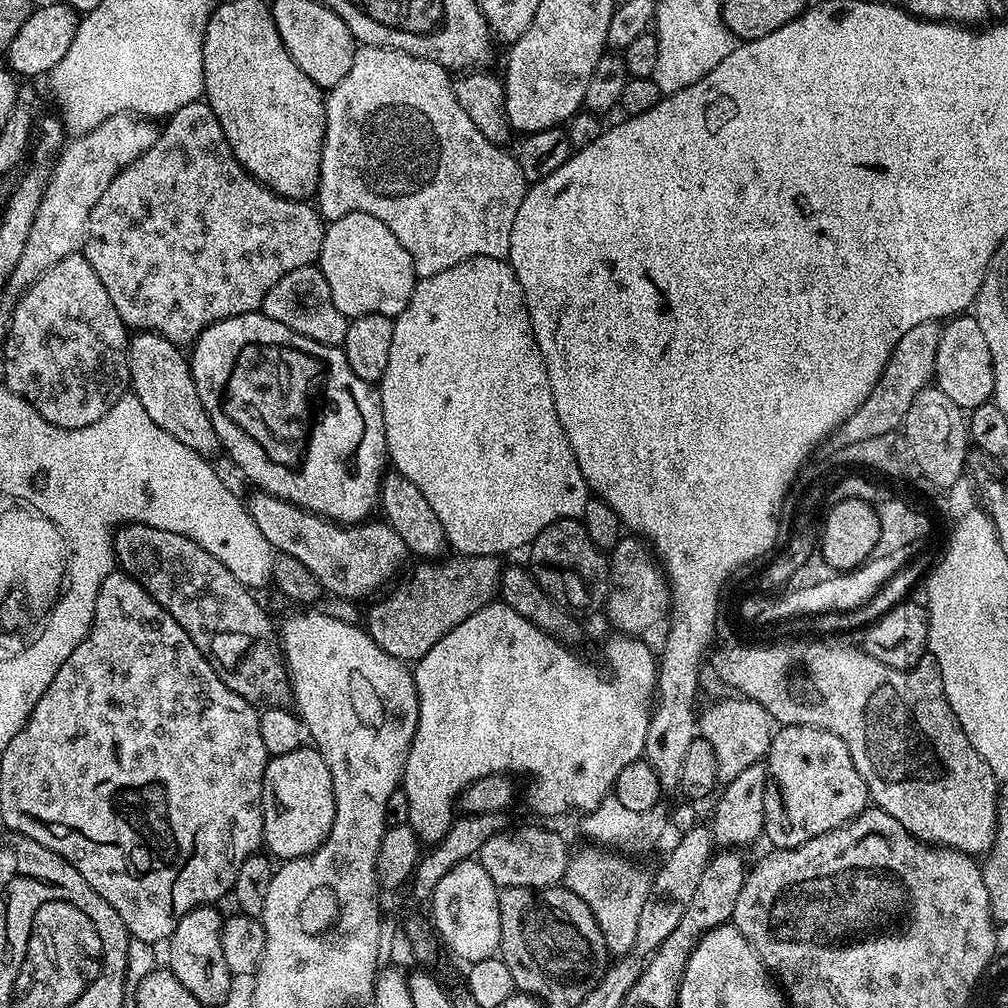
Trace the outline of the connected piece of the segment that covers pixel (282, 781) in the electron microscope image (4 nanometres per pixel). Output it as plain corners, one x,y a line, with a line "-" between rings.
305,746
269,759
264,771
264,838
263,847
277,861
310,856
324,845
334,826
334,790
330,766
315,747

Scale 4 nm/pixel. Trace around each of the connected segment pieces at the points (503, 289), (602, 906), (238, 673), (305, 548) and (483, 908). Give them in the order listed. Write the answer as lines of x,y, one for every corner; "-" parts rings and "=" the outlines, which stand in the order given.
475,256
473,260
463,260
450,266
450,270
417,279
406,310
395,317
394,338
390,341
390,362
386,362
386,374
382,374
378,382
378,395
391,467
396,467
393,469
399,475
405,476
414,482
414,486
418,486
418,490
422,490
422,498
430,502
430,510
434,510
434,514
438,514
438,522
442,522
442,530
449,545
453,549
456,547
460,556
503,557
504,552
512,552
515,548
527,549
536,536
546,530
546,526
559,520
580,520
583,517
586,502
590,499
590,489
582,478
582,470
558,418
546,362
534,338
520,283
507,259
=
588,848
585,852
580,852
571,857
568,862
568,868
563,876
563,883
569,892
578,894
582,902
590,908
598,926
604,935
604,944
607,946
609,953
613,957
619,958
631,952
636,934
638,932
638,914
642,914
642,902
646,902
648,897
648,886
650,883
649,873
644,873
642,869
635,868
630,861
624,856
615,856
615,851
600,850
604,852
595,852
594,849
=
126,524
117,531
114,537
116,545
116,563
133,578
143,578
142,583
148,593
165,608
171,616
190,634
194,646
210,662
210,666
246,702
266,708
286,708
293,703
292,681
288,679
288,662
284,658
282,636
272,625
264,608
255,600
253,593
214,554
202,550
198,542
182,534
174,534
165,528
155,528
145,524
=
263,490
255,494
257,496
247,501
246,507
254,522
258,522
258,530
262,530
266,542
270,542
276,552
298,558
298,562
304,563
310,574
318,578
325,593
333,597
353,602
361,602
367,596
375,597
379,588
386,587
399,574
404,559
409,559
406,542
402,542
386,522
345,526
325,520
307,508
289,504
=
473,858
454,866
432,892
430,907
435,931
439,939
465,965
477,964
496,956
500,951
500,915
498,914
498,887
483,869
479,859

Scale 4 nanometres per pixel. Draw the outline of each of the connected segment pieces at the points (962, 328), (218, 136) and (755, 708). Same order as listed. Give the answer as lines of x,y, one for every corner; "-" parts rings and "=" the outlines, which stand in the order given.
975,315
951,317
941,327
934,384
942,394
946,394
946,398
950,398
950,402
954,402
954,406
965,410
977,408
993,399
994,366
990,358
990,346
986,346
986,337
=
203,99
182,106
173,116
167,117
165,124
168,125
159,129
154,146
150,146
150,150
146,150
146,154
142,154
133,164
123,168
114,178
114,182
106,186
106,194
98,198
88,219
88,235
82,245
82,255
90,262
90,266
94,266
94,274
102,278
102,286
106,286
106,294
110,294
114,302
114,310
118,310
122,322
129,329
157,332
174,345
192,346
209,326
217,324
219,320
261,311
268,291
279,280
286,278
290,270
313,267
320,259
326,224
319,211
313,205
311,208
311,203
288,200
284,196
276,195
272,189
265,188
240,165
232,152
232,147
228,145
228,139
214,110
=
747,698
722,700
699,713
698,732
703,740
714,746
714,758
718,758
718,781
726,785
738,778
746,766
754,766
767,757
774,735
774,721
758,702

